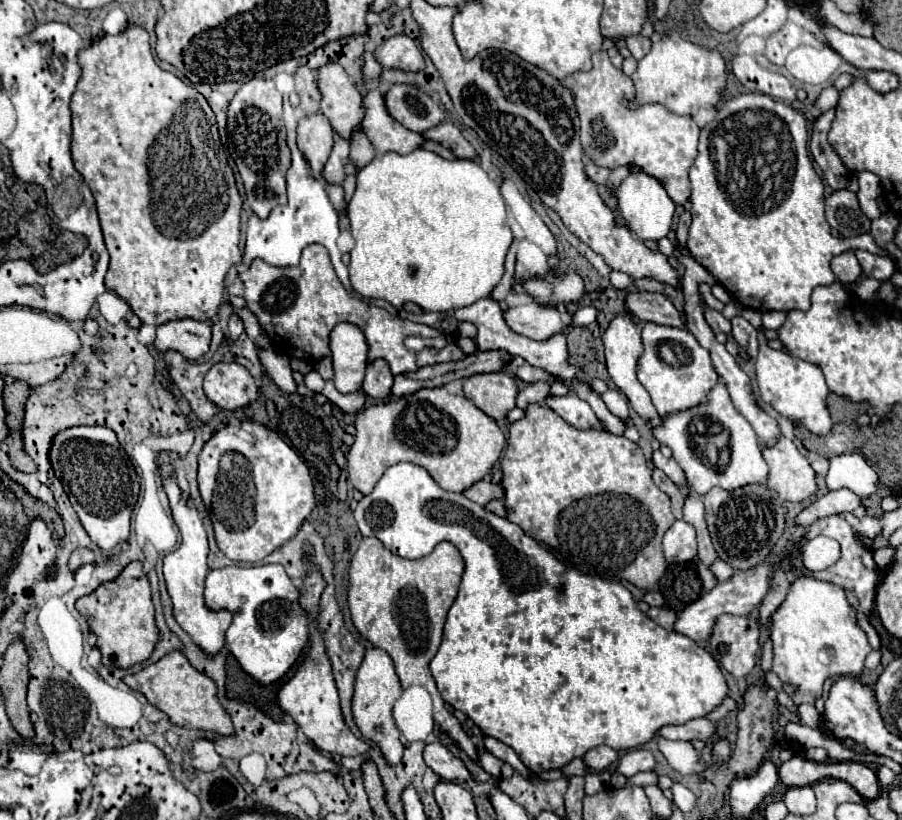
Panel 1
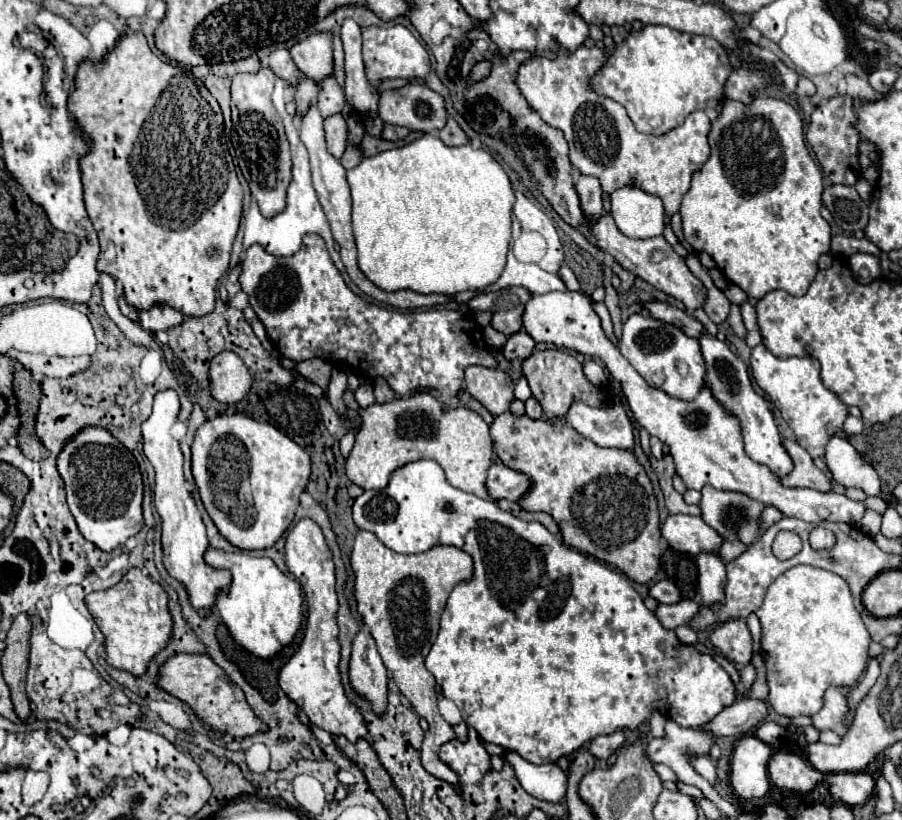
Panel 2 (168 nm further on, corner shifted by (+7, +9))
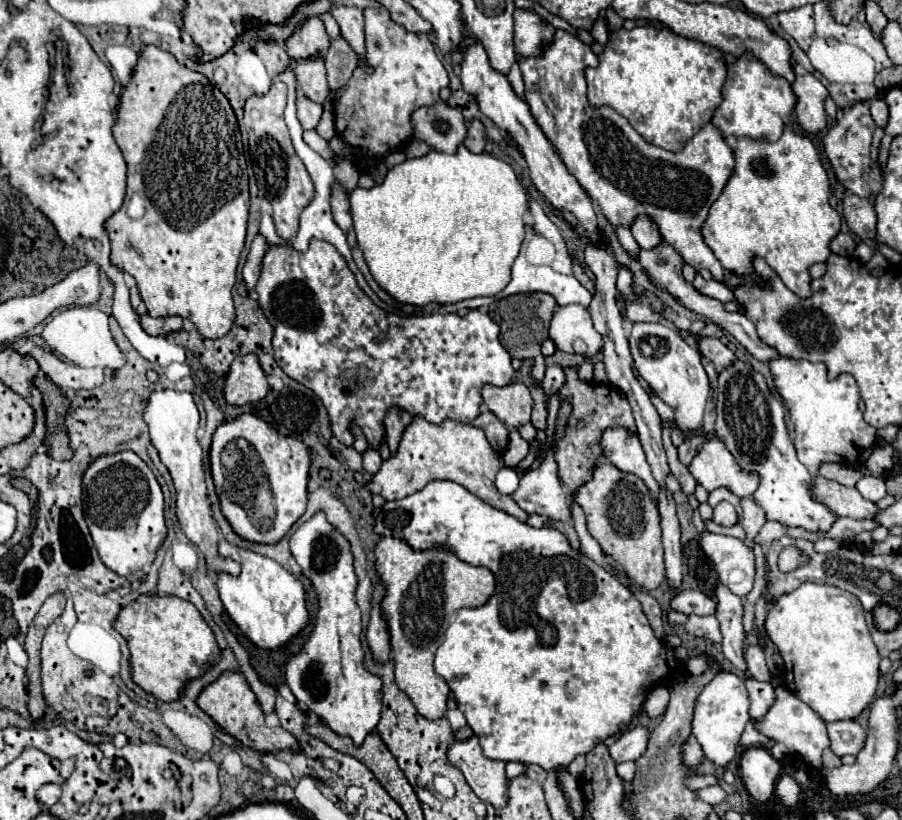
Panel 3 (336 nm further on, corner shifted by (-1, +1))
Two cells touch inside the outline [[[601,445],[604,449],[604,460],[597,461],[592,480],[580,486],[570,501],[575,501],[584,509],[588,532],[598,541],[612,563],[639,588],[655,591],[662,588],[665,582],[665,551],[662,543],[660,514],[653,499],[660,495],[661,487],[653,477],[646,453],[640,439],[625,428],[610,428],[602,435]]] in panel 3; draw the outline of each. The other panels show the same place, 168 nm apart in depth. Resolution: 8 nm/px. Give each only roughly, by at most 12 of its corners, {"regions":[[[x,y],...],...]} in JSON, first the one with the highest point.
{"regions":[[[625,428],[604,431],[604,460],[640,478],[654,498],[652,475],[637,435]],[[597,461],[570,501],[633,584],[666,578],[660,514],[640,478]]]}

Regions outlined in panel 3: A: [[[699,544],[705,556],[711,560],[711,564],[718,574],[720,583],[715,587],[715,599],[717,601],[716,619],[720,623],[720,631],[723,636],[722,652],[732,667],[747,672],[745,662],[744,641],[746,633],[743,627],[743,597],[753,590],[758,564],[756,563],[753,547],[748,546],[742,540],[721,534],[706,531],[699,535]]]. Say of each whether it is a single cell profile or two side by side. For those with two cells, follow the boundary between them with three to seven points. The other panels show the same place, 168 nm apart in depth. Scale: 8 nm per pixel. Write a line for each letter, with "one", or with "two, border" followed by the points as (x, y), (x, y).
A: two, border (720, 583), (723, 583), (733, 593), (742, 598)

